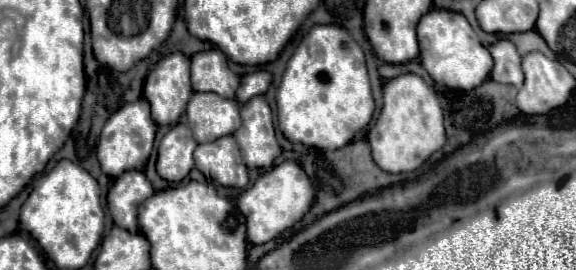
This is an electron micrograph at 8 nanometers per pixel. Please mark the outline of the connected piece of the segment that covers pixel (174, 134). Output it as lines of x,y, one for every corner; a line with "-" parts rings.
175,125
159,143
156,170
165,181
181,181
193,169
197,141
187,125

